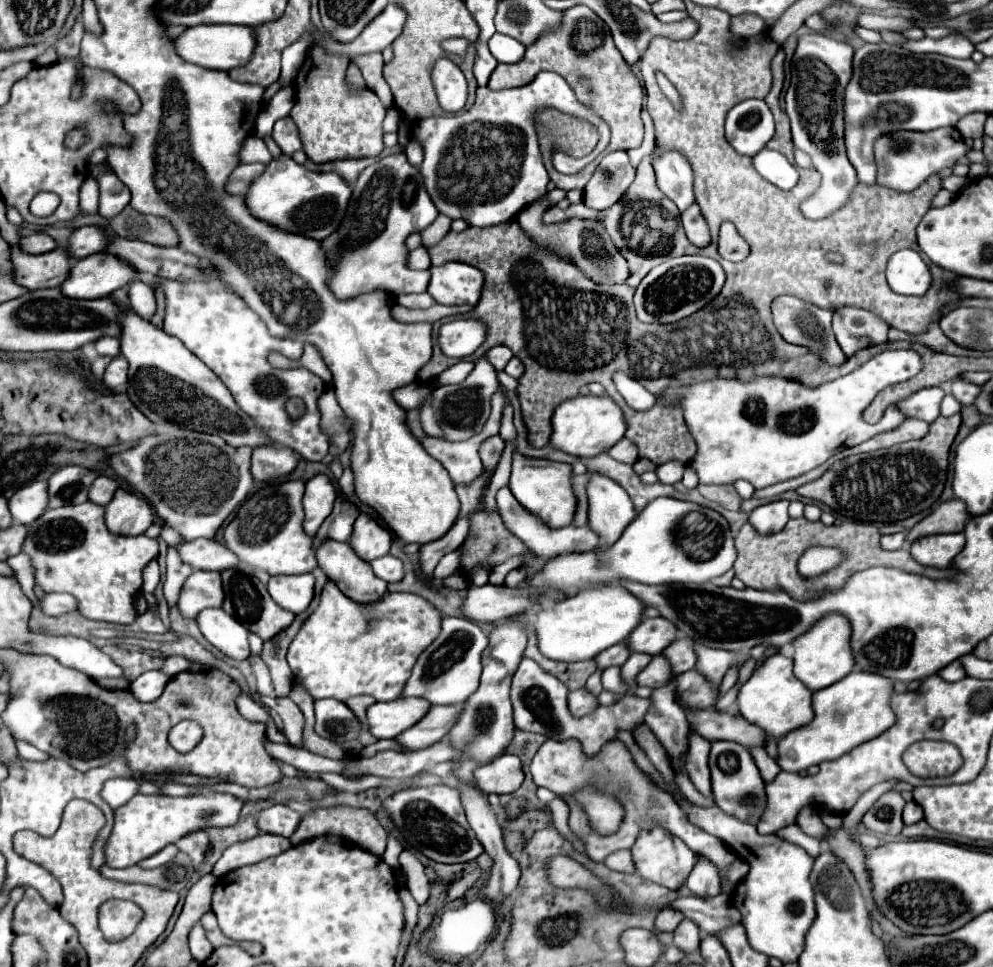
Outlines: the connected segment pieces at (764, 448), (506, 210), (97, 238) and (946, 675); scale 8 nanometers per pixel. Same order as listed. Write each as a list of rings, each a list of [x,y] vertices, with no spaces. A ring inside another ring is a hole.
[[[883,350],[873,356],[859,370],[827,382],[819,388],[799,386],[799,382],[783,380],[783,378],[757,378],[751,382],[735,382],[725,378],[715,378],[691,386],[683,386],[681,382],[673,382],[661,396],[665,404],[681,402],[685,412],[685,422],[699,446],[697,456],[691,466],[695,466],[699,474],[699,484],[733,484],[737,480],[747,480],[755,488],[765,488],[777,482],[785,482],[789,478],[801,476],[825,460],[835,456],[839,448],[857,446],[877,432],[875,424],[867,424],[861,418],[861,412],[871,404],[879,390],[891,384],[905,382],[917,376],[923,368],[921,356],[915,350]]]
[[[539,72],[537,78],[523,86],[511,90],[491,92],[489,88],[477,90],[477,100],[471,110],[453,116],[433,116],[419,122],[413,122],[411,136],[419,140],[425,148],[425,160],[421,164],[421,174],[425,188],[437,206],[437,210],[449,218],[461,218],[469,226],[495,226],[501,222],[513,220],[525,206],[533,204],[547,192],[549,174],[541,162],[541,152],[537,144],[537,134],[533,126],[533,114],[543,108],[557,108],[565,114],[573,114],[585,120],[591,120],[589,108],[577,102],[575,92],[569,88],[565,78],[555,72]]]
[[[83,226],[73,230],[69,238],[69,254],[73,258],[85,258],[95,252],[101,252],[111,238],[107,238],[107,230],[103,226]]]
[[[955,660],[955,662],[951,662],[949,666],[945,666],[945,668],[939,672],[939,676],[941,676],[943,680],[951,680],[951,682],[955,682],[955,680],[959,680],[961,676],[965,676],[965,670],[963,670],[961,662]]]

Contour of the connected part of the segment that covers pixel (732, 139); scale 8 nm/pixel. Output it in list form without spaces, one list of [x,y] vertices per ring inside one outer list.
[[[743,100],[725,120],[727,142],[745,156],[755,156],[773,136],[773,116],[763,100]]]

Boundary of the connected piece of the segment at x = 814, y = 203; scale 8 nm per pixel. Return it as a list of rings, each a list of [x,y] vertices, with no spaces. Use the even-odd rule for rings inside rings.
[[[827,34],[799,36],[791,60],[791,82],[785,92],[785,112],[791,120],[793,142],[799,150],[811,156],[813,166],[823,176],[819,190],[801,204],[803,216],[811,220],[827,218],[835,210],[843,208],[857,186],[857,174],[851,162],[847,162],[843,142],[843,90],[851,78],[851,60],[853,48]]]

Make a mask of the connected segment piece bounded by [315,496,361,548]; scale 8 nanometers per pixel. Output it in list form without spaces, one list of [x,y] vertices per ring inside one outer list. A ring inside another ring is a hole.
[[[339,496],[335,502],[333,512],[327,516],[327,520],[321,524],[319,534],[315,536],[315,548],[323,538],[335,538],[335,540],[349,540],[353,532],[353,524],[361,512],[353,502]]]

